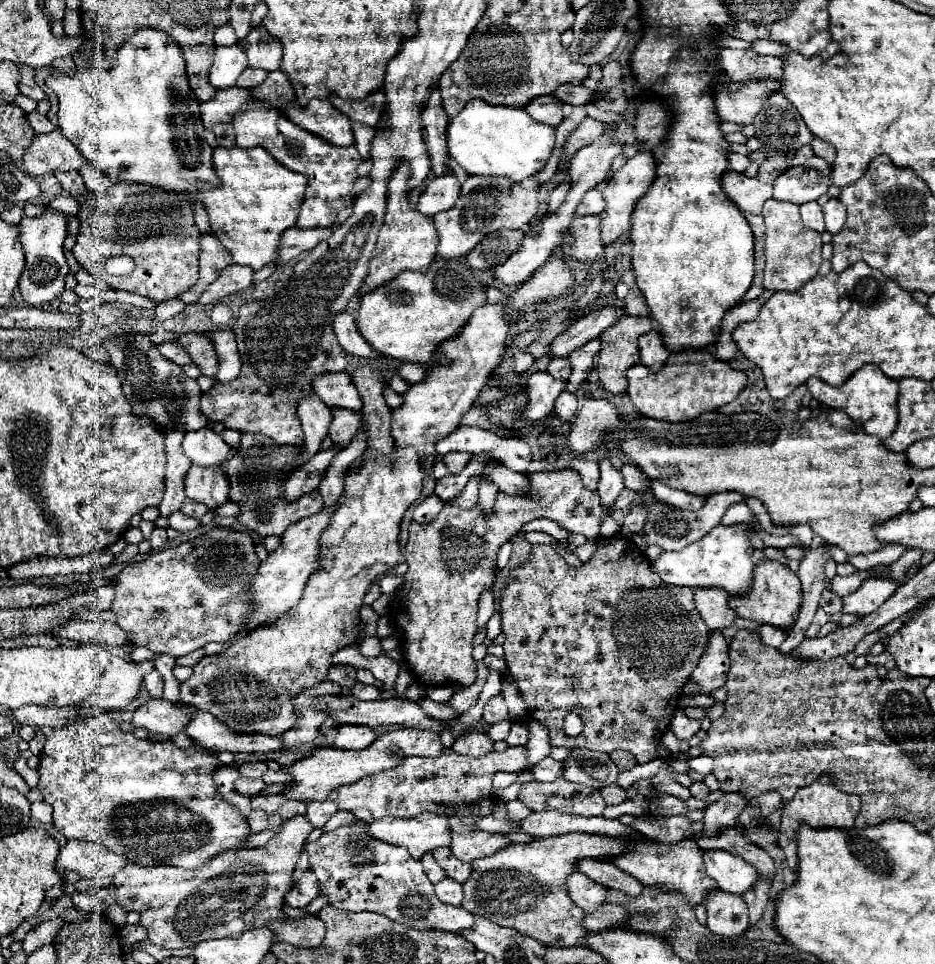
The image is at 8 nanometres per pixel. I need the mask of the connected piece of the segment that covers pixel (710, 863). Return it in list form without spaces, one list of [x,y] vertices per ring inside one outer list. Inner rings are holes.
[[[706,849],[704,851],[706,873],[718,883],[720,889],[730,893],[744,893],[758,879],[758,871],[748,861],[740,859],[724,849]]]

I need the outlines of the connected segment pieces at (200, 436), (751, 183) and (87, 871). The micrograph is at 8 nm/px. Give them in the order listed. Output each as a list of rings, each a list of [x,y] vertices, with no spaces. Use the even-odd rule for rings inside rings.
[[[202,427],[198,431],[188,431],[184,435],[184,453],[190,457],[192,463],[210,467],[224,463],[232,455],[232,449],[214,429]]]
[[[726,171],[722,175],[722,191],[724,195],[740,207],[744,213],[760,213],[766,199],[772,197],[772,185],[758,181],[756,177],[746,177],[744,173]]]
[[[70,839],[58,853],[58,867],[66,871],[76,871],[80,877],[102,881],[112,877],[120,867],[126,865],[126,859],[118,853],[108,851],[102,843],[86,839]]]

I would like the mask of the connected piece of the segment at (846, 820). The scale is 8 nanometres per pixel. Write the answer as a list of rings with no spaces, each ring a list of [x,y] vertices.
[[[820,775],[812,785],[800,787],[794,795],[794,799],[786,801],[782,809],[782,829],[784,831],[796,831],[800,823],[806,823],[810,827],[842,827],[850,829],[854,825],[854,819],[860,809],[860,797],[852,793],[842,793],[830,775]]]

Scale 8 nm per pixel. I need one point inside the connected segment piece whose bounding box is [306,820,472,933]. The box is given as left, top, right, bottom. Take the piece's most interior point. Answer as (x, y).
(392, 883)

